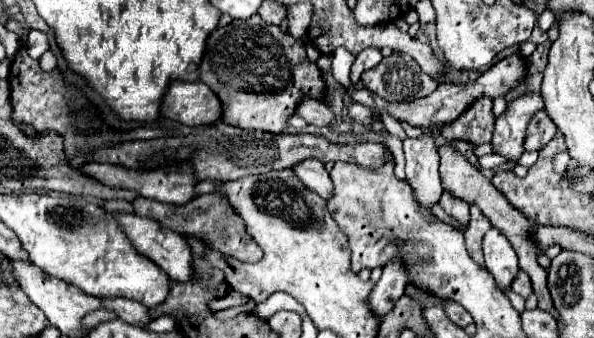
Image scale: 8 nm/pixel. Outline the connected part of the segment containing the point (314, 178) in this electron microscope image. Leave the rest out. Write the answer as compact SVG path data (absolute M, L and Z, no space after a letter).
M304 160L294 168L294 172L298 172L298 178L306 184L306 188L314 190L324 200L330 200L334 192L334 182L330 180L330 174L320 160Z

